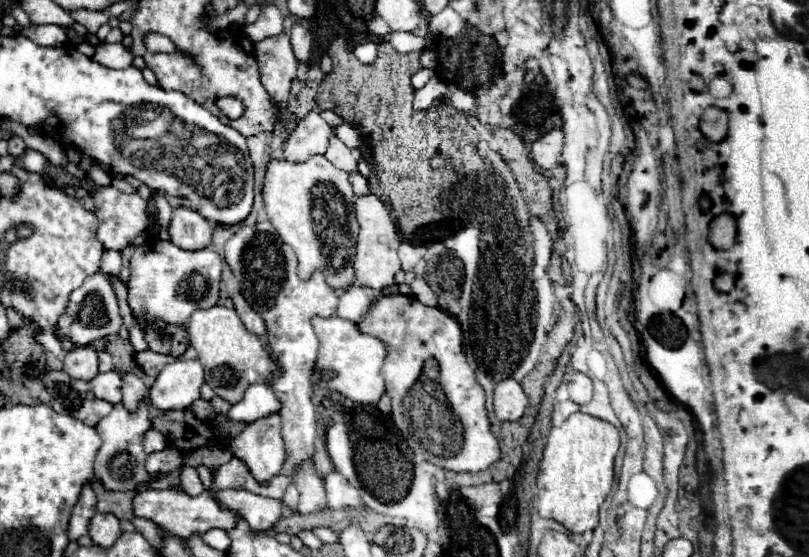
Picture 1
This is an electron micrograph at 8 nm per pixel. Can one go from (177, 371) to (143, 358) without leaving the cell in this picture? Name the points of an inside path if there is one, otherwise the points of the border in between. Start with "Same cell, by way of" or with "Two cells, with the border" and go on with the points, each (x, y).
Two cells, with the border (156, 379), (160, 375), (160, 372), (168, 364), (171, 364), (173, 361), (176, 361), (177, 359)

